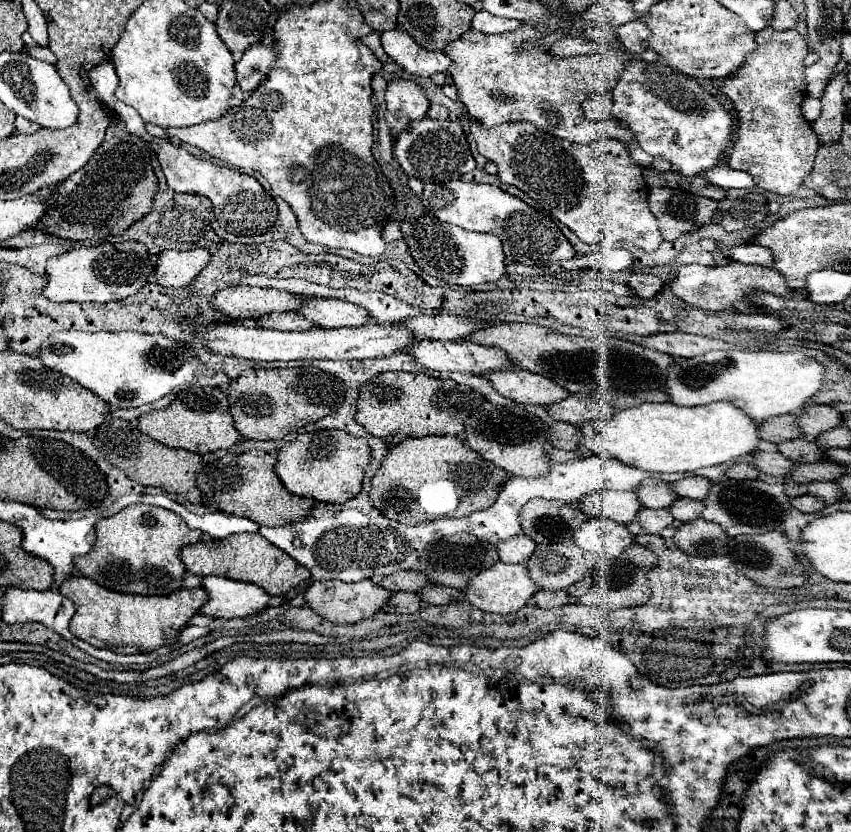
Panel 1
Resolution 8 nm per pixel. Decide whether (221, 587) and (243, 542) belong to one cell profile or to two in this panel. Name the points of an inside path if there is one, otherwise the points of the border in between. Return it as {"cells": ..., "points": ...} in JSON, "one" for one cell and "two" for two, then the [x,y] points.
{"cells":"two","points":[[202,578],[220,576],[233,579],[234,581],[253,583],[258,585],[258,587],[262,587],[271,596]]}

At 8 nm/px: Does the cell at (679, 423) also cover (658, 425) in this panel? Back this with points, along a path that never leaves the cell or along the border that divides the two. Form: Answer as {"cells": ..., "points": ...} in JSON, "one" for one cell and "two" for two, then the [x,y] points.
{"cells":"one","points":[[668,425]]}

